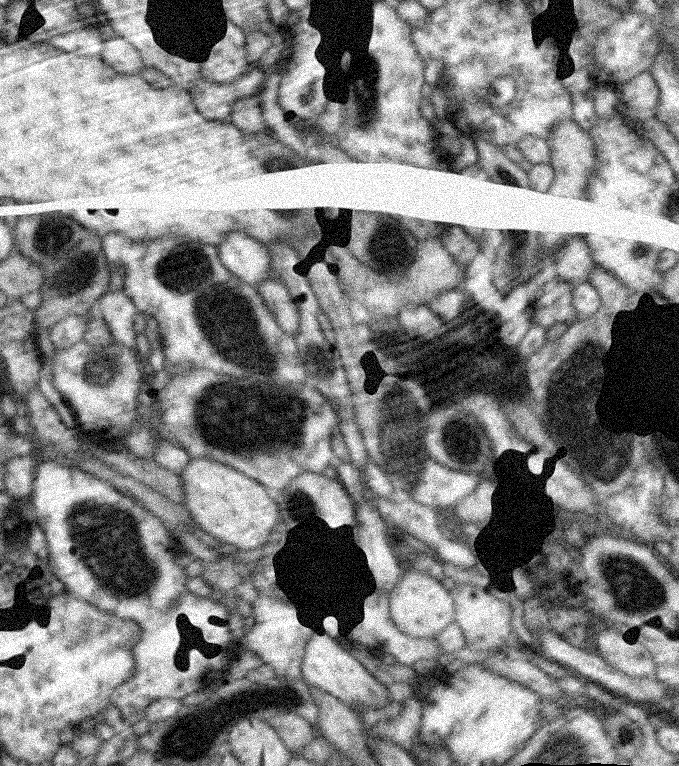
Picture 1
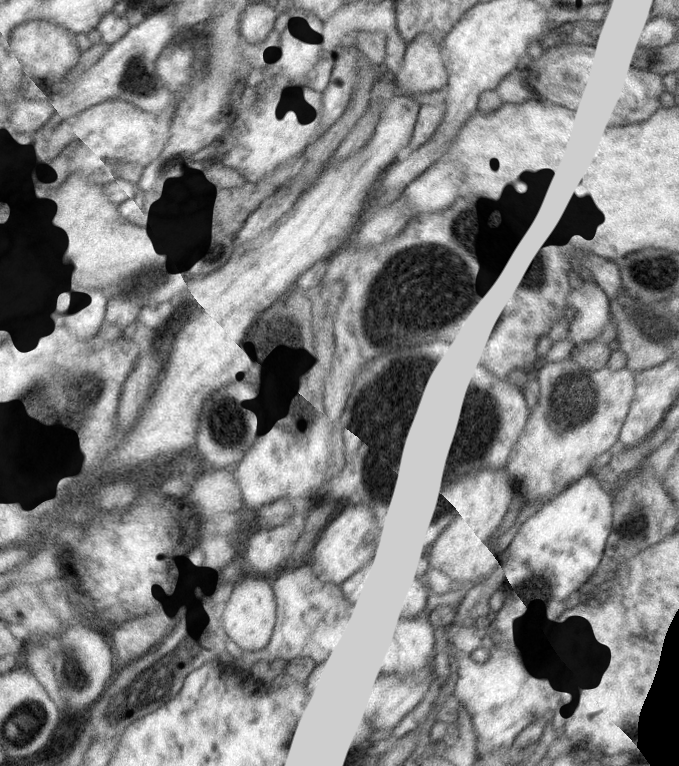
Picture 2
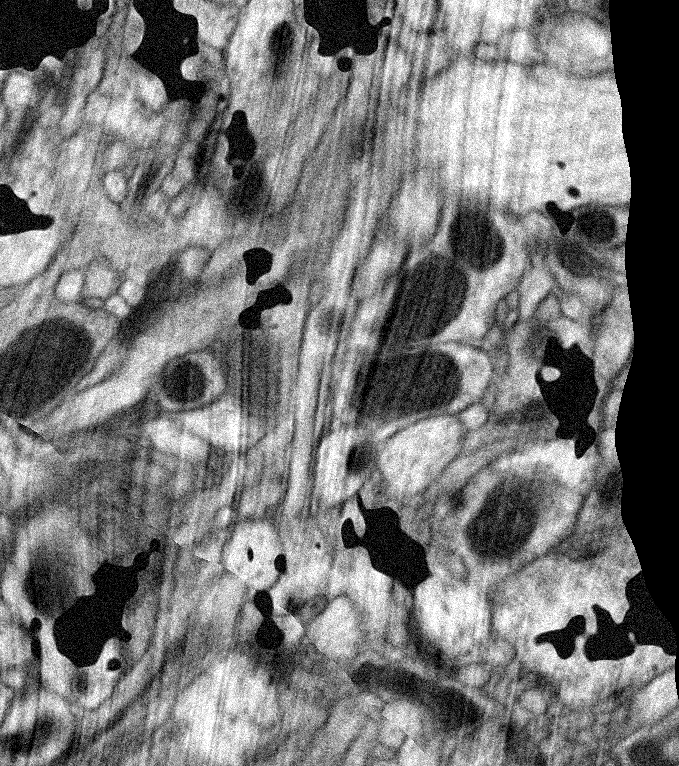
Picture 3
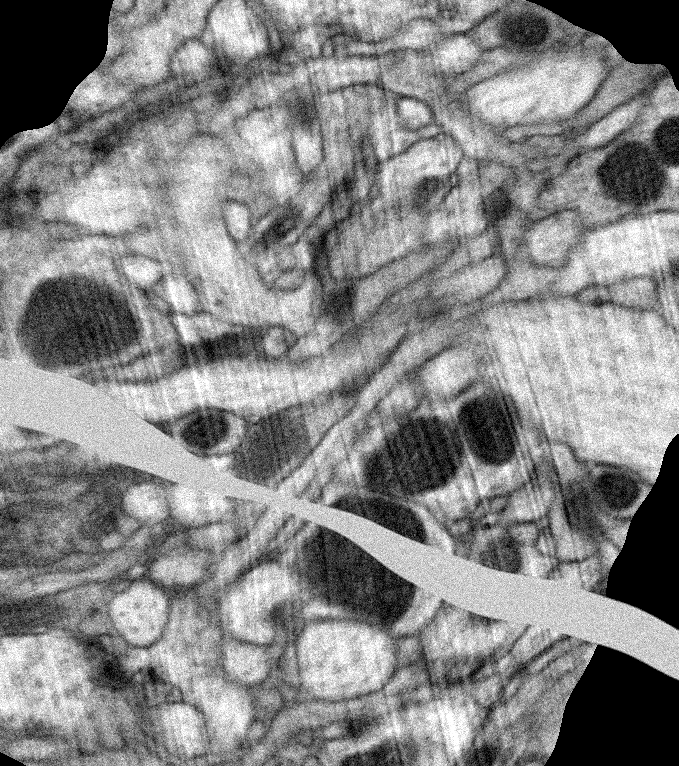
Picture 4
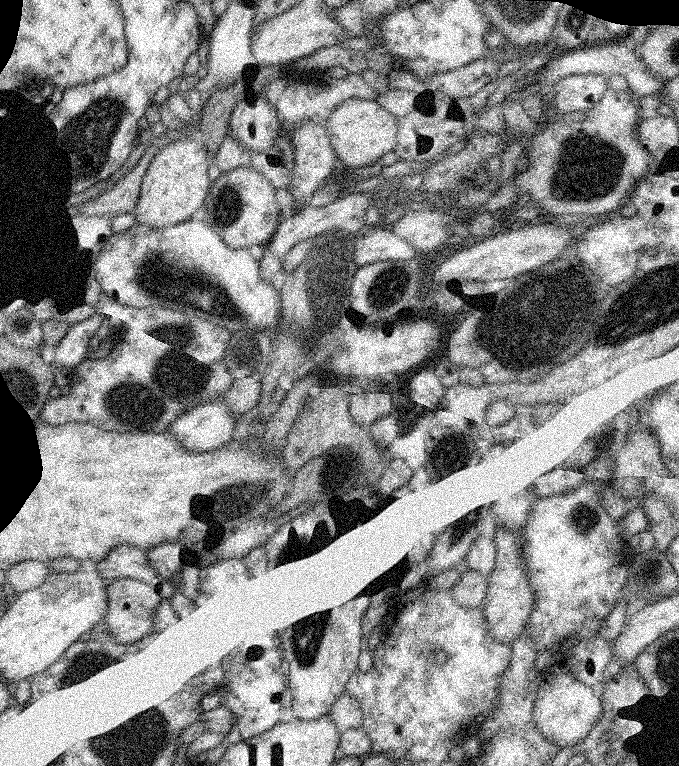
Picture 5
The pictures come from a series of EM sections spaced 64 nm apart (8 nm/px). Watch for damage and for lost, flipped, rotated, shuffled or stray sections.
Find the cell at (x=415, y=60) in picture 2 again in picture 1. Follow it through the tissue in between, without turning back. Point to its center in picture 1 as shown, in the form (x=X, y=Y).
(x=222, y=53)

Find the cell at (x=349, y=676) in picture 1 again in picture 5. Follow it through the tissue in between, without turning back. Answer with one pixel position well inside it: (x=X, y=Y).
(x=291, y=34)

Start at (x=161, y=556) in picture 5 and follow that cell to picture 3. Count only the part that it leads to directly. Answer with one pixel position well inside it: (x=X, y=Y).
(x=396, y=71)

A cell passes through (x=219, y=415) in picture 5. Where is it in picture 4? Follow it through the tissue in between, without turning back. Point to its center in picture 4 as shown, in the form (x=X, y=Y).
(x=450, y=372)

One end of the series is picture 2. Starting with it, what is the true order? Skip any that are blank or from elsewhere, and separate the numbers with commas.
2, 4, 3, 1, 5

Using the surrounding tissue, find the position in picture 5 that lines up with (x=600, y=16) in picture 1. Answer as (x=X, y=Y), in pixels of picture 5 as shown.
(x=535, y=744)

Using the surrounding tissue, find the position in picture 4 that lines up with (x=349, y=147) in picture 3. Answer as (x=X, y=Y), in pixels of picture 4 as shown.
(x=416, y=309)

